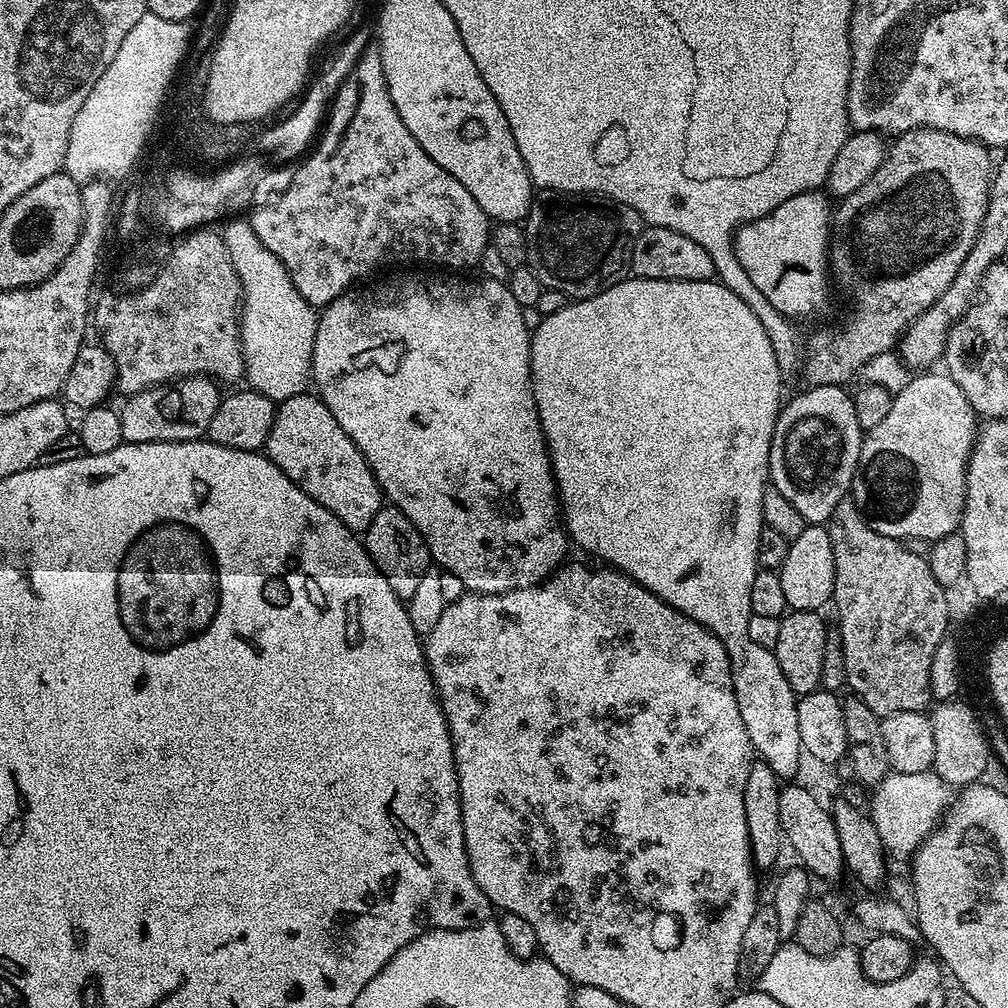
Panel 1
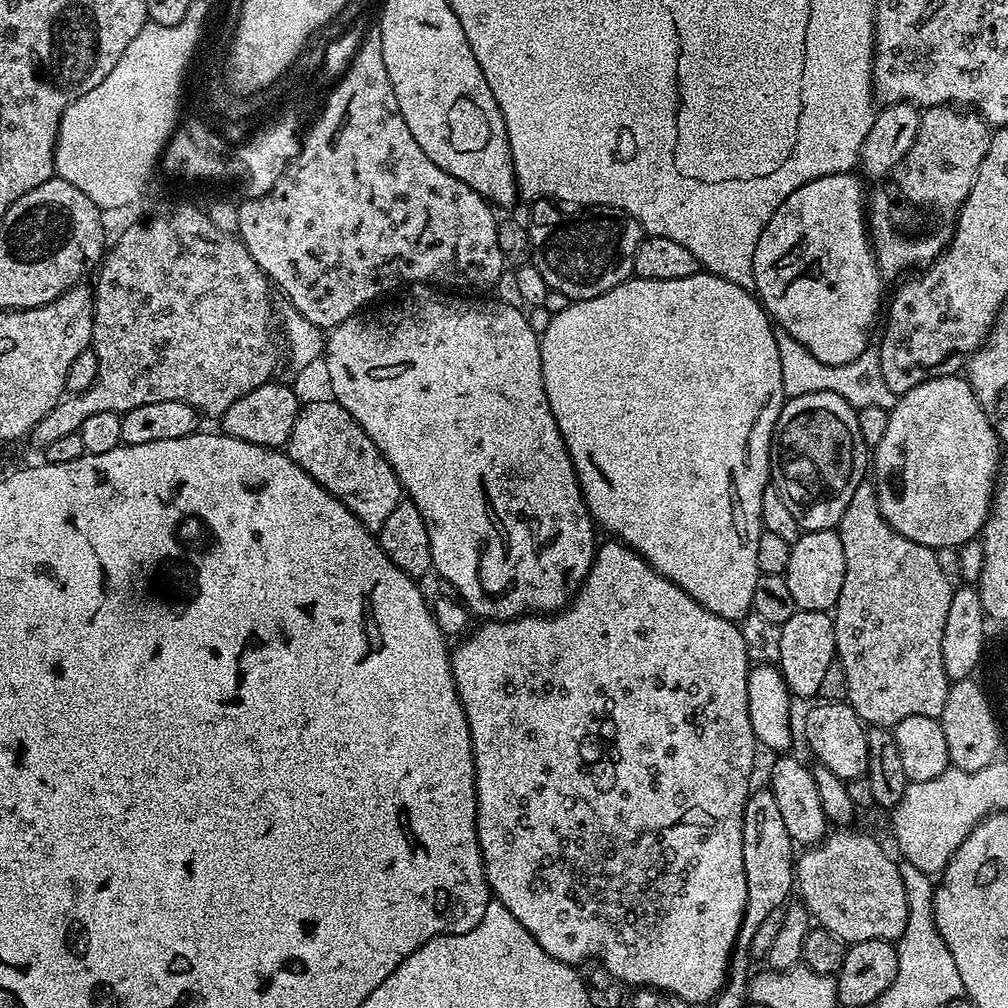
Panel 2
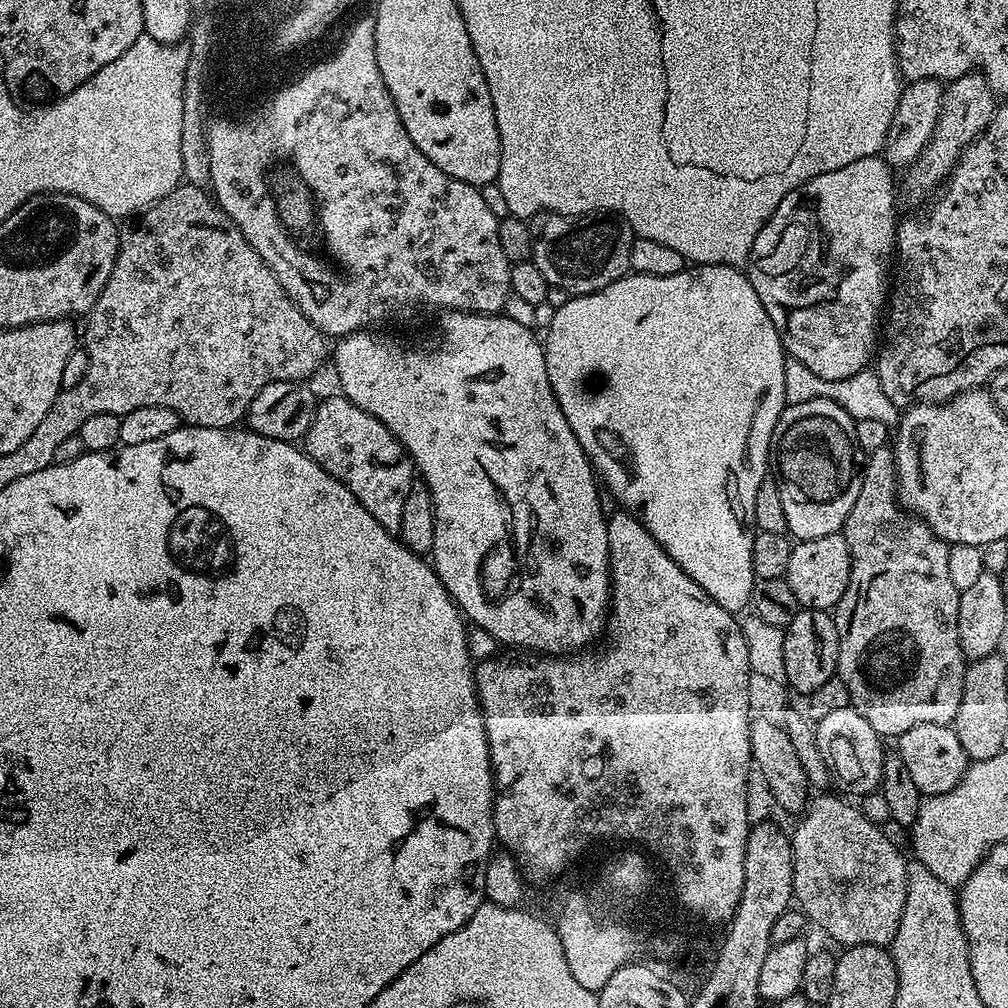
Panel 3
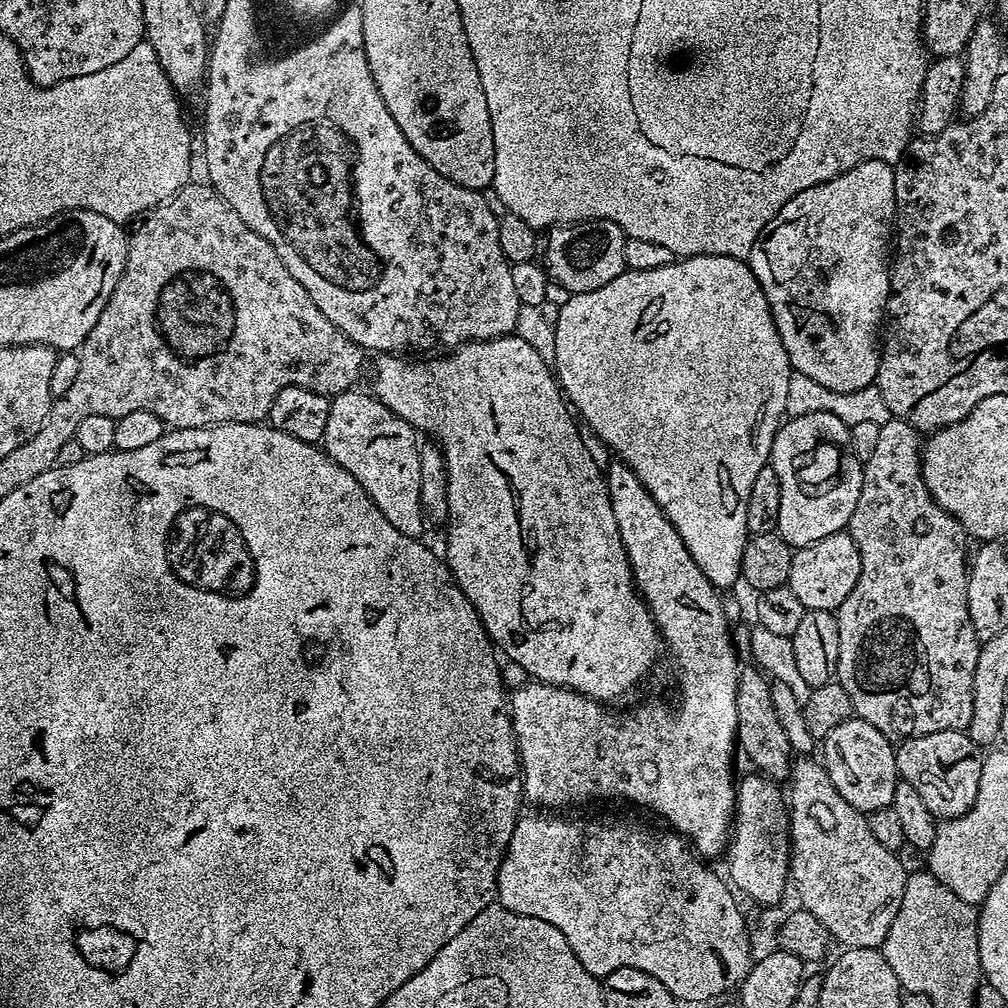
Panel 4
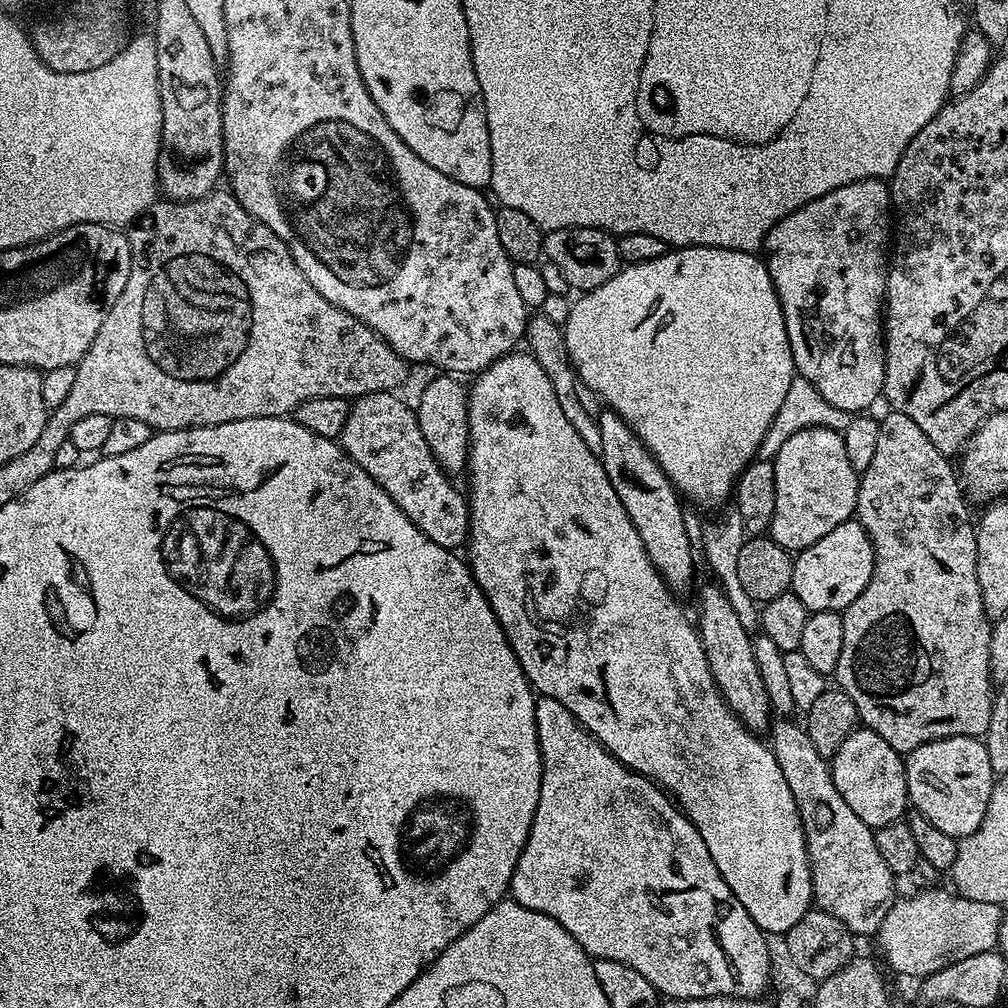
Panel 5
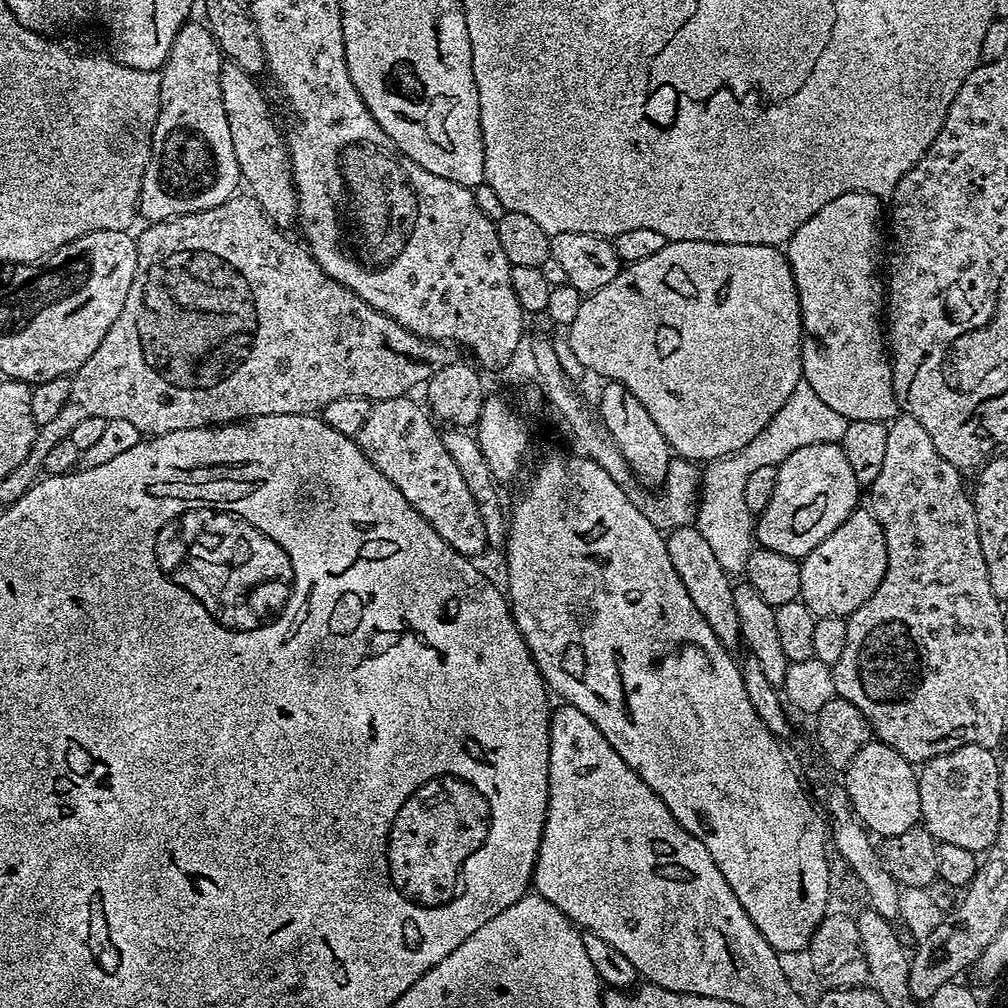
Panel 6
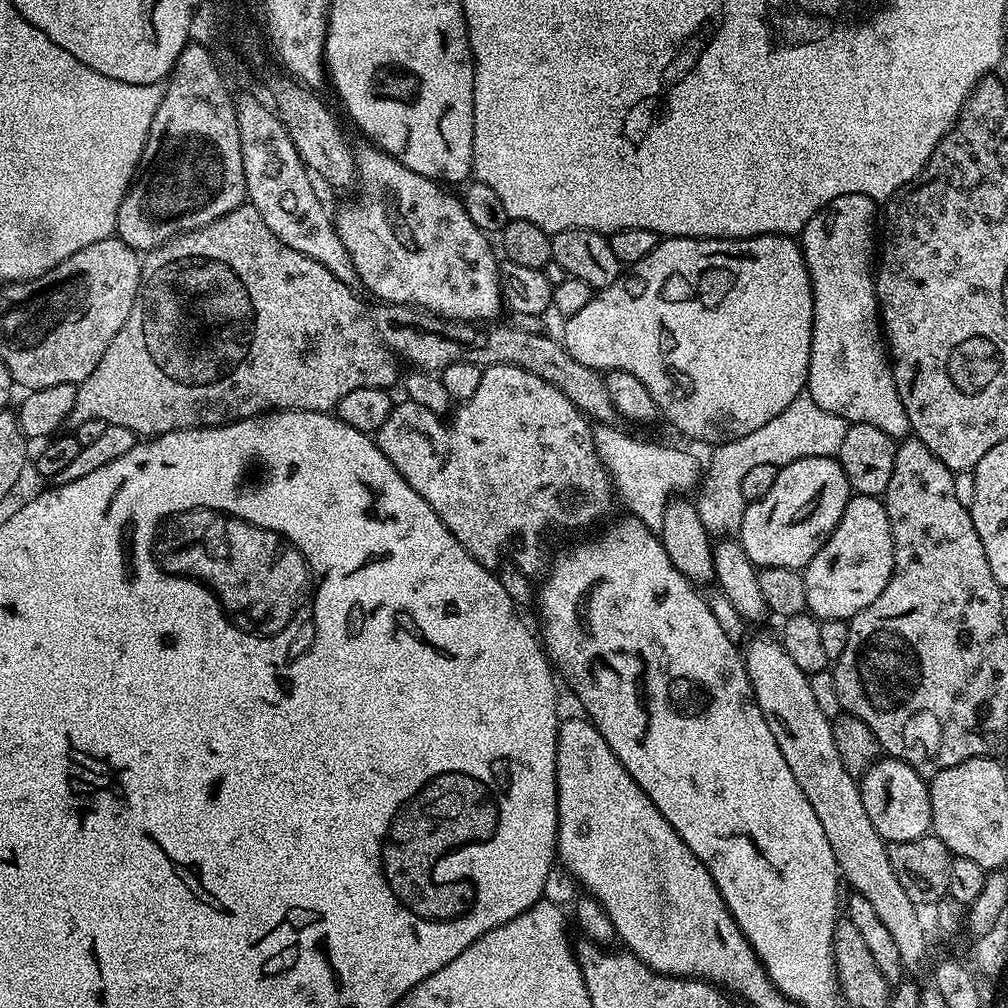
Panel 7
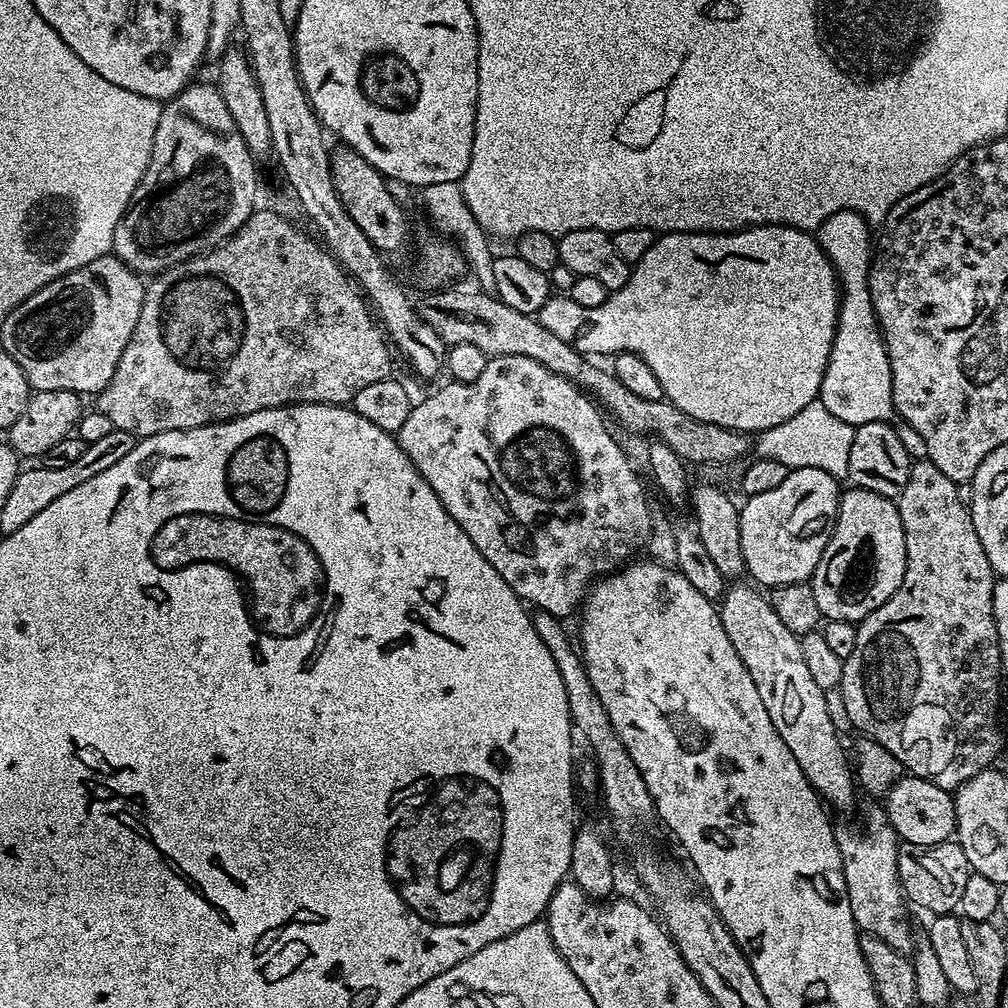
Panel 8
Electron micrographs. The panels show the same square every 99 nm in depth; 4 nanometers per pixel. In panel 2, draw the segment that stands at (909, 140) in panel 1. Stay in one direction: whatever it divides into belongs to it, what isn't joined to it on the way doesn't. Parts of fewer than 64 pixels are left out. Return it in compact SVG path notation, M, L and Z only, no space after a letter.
M935 104L933 108L921 111L916 141L910 146L906 158L902 158L902 162L898 162L898 166L894 166L877 183L880 185L873 192L871 189L866 200L868 235L876 253L876 265L885 277L899 277L909 270L927 266L947 249L956 229L958 214L968 197L970 186L974 186L978 166L982 166L982 158L986 158L992 134L993 129L988 121L975 110L965 110L951 104Z

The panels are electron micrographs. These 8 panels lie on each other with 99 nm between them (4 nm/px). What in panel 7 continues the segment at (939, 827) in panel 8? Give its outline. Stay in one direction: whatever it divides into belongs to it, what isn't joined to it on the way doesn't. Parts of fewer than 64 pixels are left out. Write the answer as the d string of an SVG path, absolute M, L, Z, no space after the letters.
M881 758L871 764L859 777L862 806L874 822L874 830L888 844L910 842L914 838L929 835L932 826L932 807L925 777L911 764L895 758Z

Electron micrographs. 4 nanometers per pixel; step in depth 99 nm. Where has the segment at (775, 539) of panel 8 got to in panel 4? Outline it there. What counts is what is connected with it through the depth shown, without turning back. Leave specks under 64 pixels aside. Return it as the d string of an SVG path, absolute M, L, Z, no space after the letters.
M819 412L785 419L772 443L770 466L774 474L778 474L778 482L782 486L782 506L778 506L776 531L793 549L804 548L810 542L818 542L818 538L847 529L850 514L854 514L854 506L858 506L864 466L852 449L852 429L842 422L842 418Z

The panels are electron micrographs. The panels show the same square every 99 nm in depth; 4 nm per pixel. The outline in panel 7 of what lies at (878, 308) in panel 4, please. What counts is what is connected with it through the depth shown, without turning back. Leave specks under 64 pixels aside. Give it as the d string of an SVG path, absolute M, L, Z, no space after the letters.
M842 194L842 198L834 198L810 222L806 222L803 232L799 233L798 243L804 252L804 261L810 274L812 283L812 297L814 298L814 326L812 327L812 345L810 346L810 366L808 367L808 383L806 385L807 395L822 406L822 410L830 410L830 414L838 414L844 420L854 424L869 424L878 426L887 436L899 442L909 435L908 415L906 406L902 406L902 398L898 398L898 390L892 373L892 362L890 353L886 347L885 337L882 335L882 321L876 302L876 276L874 275L874 260L872 264L872 247L876 244L876 208L877 201L870 199L866 194Z

